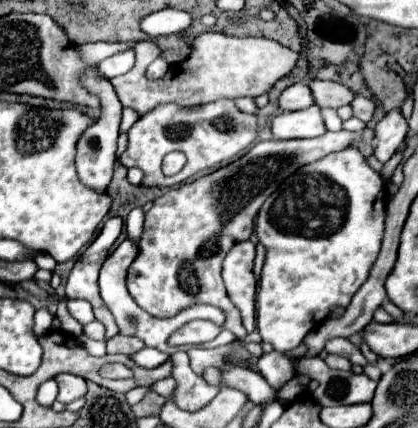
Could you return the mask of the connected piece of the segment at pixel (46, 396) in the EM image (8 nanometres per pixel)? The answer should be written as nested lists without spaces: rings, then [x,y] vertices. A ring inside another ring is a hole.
[[[46,380],[40,384],[38,388],[38,396],[36,396],[36,402],[40,406],[52,406],[54,400],[56,400],[56,394],[58,394],[58,384],[54,380]]]

